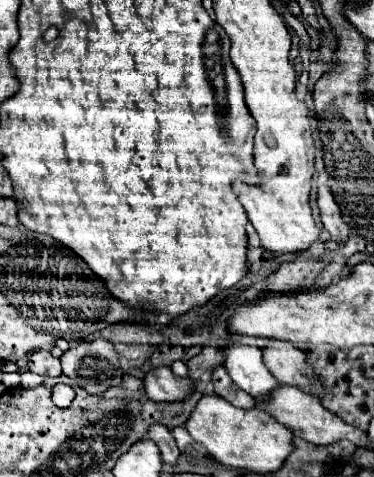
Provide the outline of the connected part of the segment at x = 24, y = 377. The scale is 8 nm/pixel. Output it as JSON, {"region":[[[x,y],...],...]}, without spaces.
{"region":[[[29,370],[21,372],[21,384],[19,386],[23,386],[23,388],[35,388],[39,384],[43,384],[43,378],[41,376],[37,376],[37,374],[29,372]]]}

